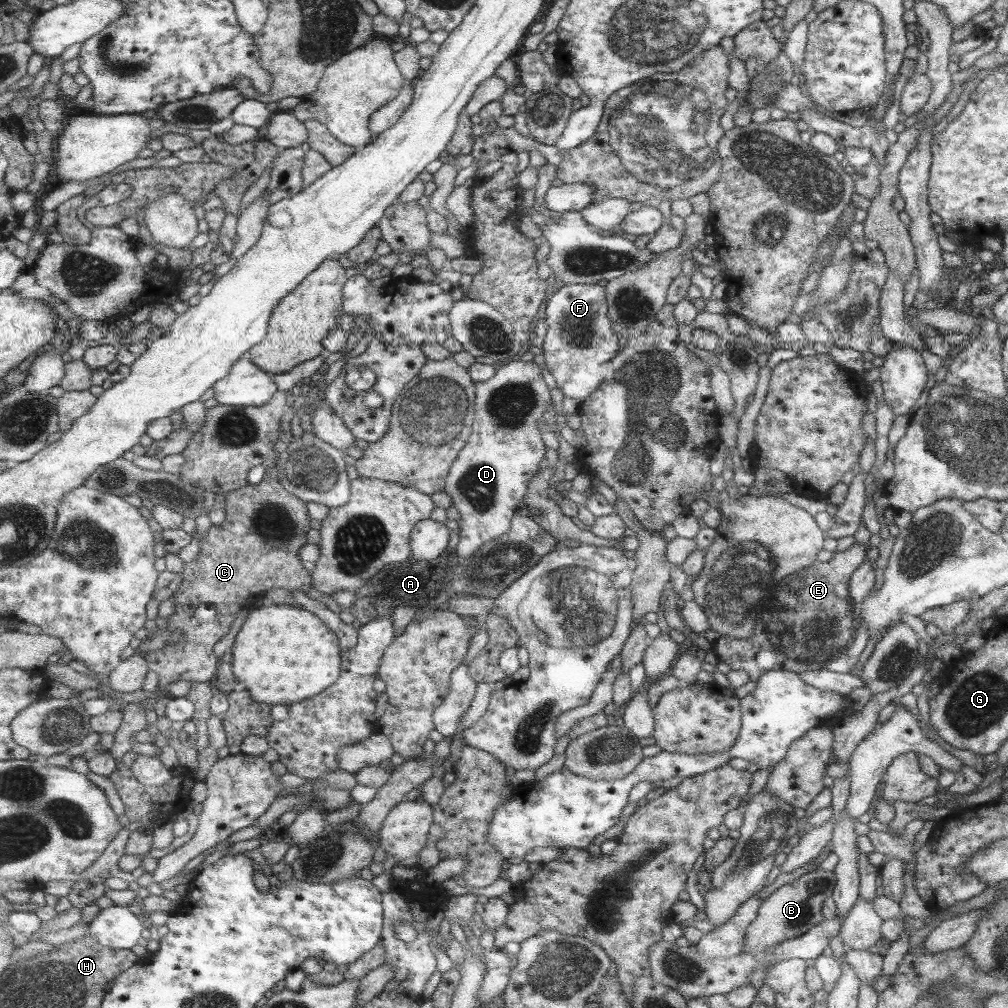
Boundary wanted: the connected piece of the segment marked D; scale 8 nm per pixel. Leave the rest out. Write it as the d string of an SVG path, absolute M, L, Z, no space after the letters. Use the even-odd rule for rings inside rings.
M515 360L501 366L495 376L476 383L476 413L469 443L453 463L444 492L450 495L452 506L460 512L457 520L460 528L459 542L455 548L461 559L471 558L481 545L511 530L517 509L523 505L531 479L539 472L539 464L545 458L545 442L541 438L539 418L552 401L552 391L545 384L541 370L534 361Z

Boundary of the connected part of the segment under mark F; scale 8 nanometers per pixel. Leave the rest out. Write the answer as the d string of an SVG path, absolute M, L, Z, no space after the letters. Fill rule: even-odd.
M571 284L556 287L544 313L548 324L542 349L548 370L564 396L584 401L604 382L605 363L613 360L619 348L619 335L609 316L608 289L598 284Z

